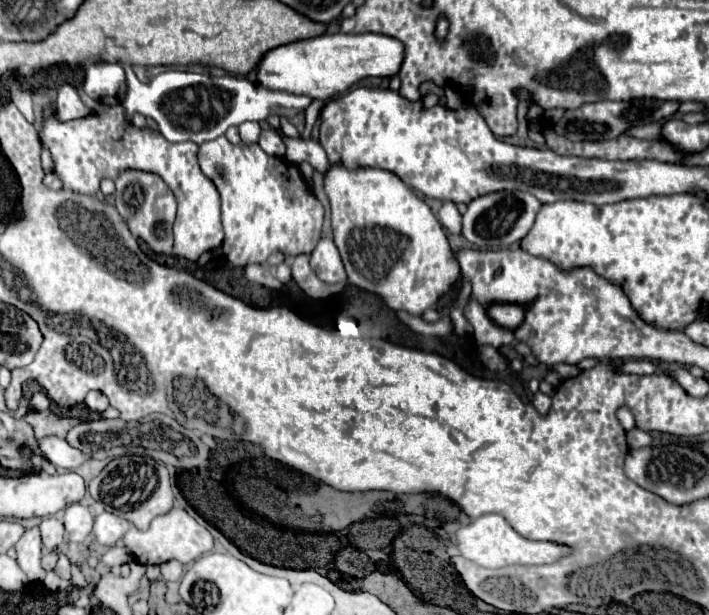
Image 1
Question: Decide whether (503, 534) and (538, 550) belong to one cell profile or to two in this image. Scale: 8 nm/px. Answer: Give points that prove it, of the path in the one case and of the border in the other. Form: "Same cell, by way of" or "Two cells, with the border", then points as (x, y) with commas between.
Same cell, by way of (515, 551)

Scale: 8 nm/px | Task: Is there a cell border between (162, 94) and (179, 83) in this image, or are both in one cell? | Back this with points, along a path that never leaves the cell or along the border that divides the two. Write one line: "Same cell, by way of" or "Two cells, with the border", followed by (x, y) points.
Same cell, by way of (159, 89)

